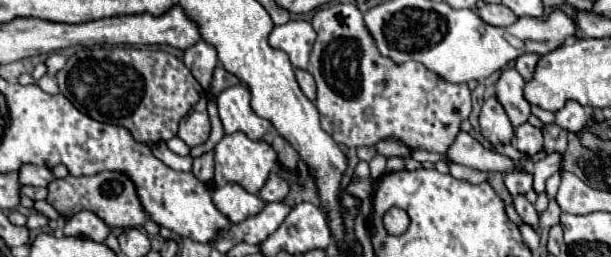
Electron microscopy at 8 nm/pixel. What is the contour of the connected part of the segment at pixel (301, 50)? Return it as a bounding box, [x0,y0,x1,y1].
[268,19,316,69]

